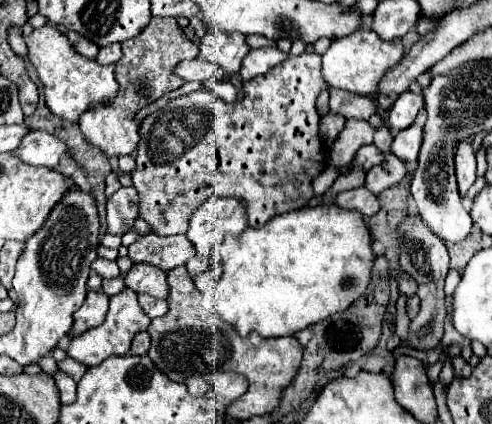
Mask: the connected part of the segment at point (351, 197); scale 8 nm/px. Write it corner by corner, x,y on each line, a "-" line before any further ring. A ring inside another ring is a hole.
365,186
347,190
347,192
339,192
335,202
345,210
359,210
365,218
377,214
379,208
381,208
379,198
371,190
367,190

